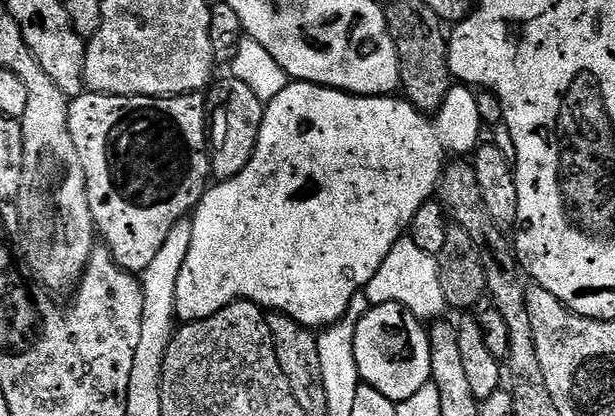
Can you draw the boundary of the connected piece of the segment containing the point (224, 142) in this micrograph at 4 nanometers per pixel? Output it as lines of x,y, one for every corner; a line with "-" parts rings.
232,77
216,78
210,84
205,102
209,108
209,154
211,157
211,174
216,180
232,179
249,165
257,137
261,133
261,121
265,104
253,93
253,89

